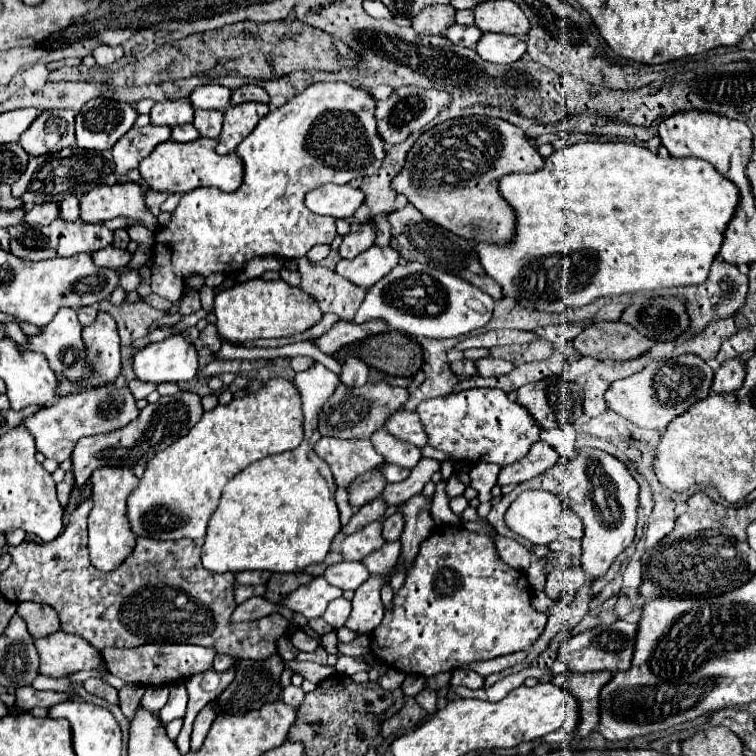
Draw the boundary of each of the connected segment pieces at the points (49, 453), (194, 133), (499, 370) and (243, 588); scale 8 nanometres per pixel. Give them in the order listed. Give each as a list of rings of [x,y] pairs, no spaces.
[[[111,385],[111,389],[99,389],[99,393],[75,393],[75,397],[63,397],[63,401],[57,401],[55,405],[27,417],[23,421],[23,427],[35,437],[37,449],[47,459],[65,461],[71,457],[75,443],[81,437],[119,429],[129,421],[133,421],[137,415],[139,415],[139,409],[135,405],[135,397],[131,395],[129,387],[115,389]]]
[[[179,125],[179,127],[173,127],[173,141],[179,141],[179,143],[189,143],[189,141],[195,141],[199,137],[199,131],[195,129],[195,125]]]
[[[485,357],[485,359],[477,359],[475,361],[477,373],[483,377],[491,377],[491,375],[505,375],[507,371],[513,369],[513,363],[505,361],[505,359],[493,359],[493,357]]]
[[[261,583],[261,585],[257,585],[257,587],[253,587],[253,585],[239,585],[237,589],[235,589],[235,599],[237,599],[237,603],[243,603],[243,601],[247,601],[249,597],[255,597],[255,595],[265,595],[265,585]]]

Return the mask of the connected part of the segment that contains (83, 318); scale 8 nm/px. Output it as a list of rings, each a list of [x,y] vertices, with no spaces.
[[[93,305],[93,307],[83,307],[83,309],[79,309],[77,313],[79,313],[79,321],[81,321],[83,325],[91,325],[91,323],[97,319],[99,309],[97,309],[97,305]]]

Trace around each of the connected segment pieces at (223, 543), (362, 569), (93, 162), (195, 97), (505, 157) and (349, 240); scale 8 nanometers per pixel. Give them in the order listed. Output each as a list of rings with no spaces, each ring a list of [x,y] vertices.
[[[315,363],[311,369],[295,375],[295,385],[303,399],[305,439],[291,451],[251,463],[223,487],[201,549],[201,561],[213,573],[237,573],[245,569],[301,571],[311,563],[323,561],[333,537],[341,531],[333,475],[329,465],[313,451],[321,439],[317,431],[319,409],[339,385],[339,377],[325,365]]]
[[[341,561],[341,563],[335,563],[331,565],[325,575],[327,583],[331,583],[333,587],[339,587],[339,589],[351,589],[355,591],[367,577],[369,577],[369,571],[363,563],[359,561]]]
[[[67,147],[53,155],[41,155],[41,157],[31,155],[25,173],[19,177],[17,183],[13,183],[13,193],[15,193],[15,197],[23,199],[25,207],[29,209],[33,205],[45,203],[45,201],[59,203],[59,201],[63,201],[63,197],[67,197],[71,193],[81,197],[83,193],[87,193],[99,185],[115,185],[117,181],[119,179],[115,177],[111,151],[87,151],[87,149]]]
[[[201,85],[189,95],[195,109],[223,109],[231,99],[231,91],[223,85]]]
[[[471,115],[449,119],[423,131],[409,149],[405,165],[391,181],[391,187],[405,195],[425,219],[459,237],[507,243],[513,237],[515,213],[499,197],[499,177],[519,171],[531,173],[541,167],[543,157],[519,127],[503,119]]]
[[[355,223],[351,225],[349,235],[343,237],[343,243],[339,247],[339,255],[343,259],[353,259],[359,253],[363,253],[367,247],[375,243],[375,233],[371,223]]]

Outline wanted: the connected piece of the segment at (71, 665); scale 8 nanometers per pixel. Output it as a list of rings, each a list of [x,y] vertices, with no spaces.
[[[57,631],[49,637],[37,639],[35,647],[41,657],[41,675],[65,677],[73,671],[95,671],[101,663],[101,653],[83,637]]]

